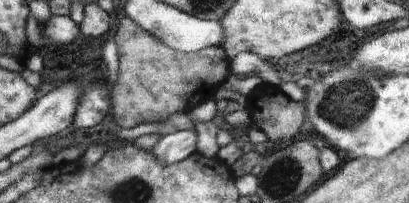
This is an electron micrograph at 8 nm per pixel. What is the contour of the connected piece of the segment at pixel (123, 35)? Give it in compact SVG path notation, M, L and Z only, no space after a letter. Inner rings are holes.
M131 18L120 20L118 32L114 36L118 48L119 71L112 85L112 112L114 122L121 128L134 128L143 122L161 122L174 112L188 112L212 98L214 90L210 86L221 86L228 74L228 58L222 46L209 46L195 53L177 51L157 39L150 31L145 31Z

